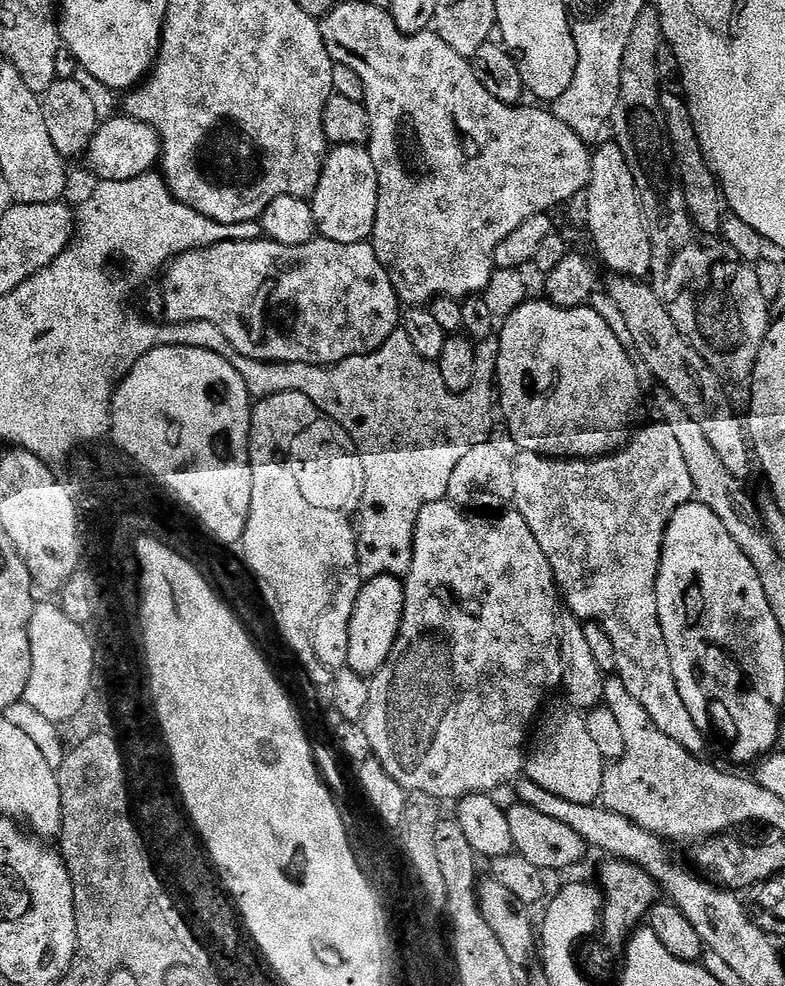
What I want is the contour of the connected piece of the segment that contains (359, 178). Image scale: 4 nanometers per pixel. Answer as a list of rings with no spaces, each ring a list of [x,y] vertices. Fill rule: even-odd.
[[[341,144],[333,147],[324,157],[324,168],[316,191],[311,193],[310,203],[316,219],[316,229],[326,240],[343,244],[363,244],[374,230],[374,218],[378,214],[378,174],[370,158],[367,147],[358,144]]]

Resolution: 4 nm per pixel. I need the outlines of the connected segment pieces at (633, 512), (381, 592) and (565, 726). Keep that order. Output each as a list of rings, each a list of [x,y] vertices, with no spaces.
[[[663,422],[648,424],[644,429],[633,435],[632,439],[620,449],[619,452],[613,452],[611,456],[601,456],[594,460],[565,460],[563,458],[545,458],[534,454],[533,452],[520,452],[512,460],[512,473],[514,474],[514,486],[510,496],[516,504],[515,511],[526,518],[526,526],[538,538],[538,546],[542,546],[542,554],[552,567],[552,576],[556,579],[557,589],[562,593],[562,600],[568,603],[567,611],[575,616],[581,622],[592,621],[604,630],[608,636],[608,644],[612,652],[616,655],[616,672],[619,683],[623,684],[628,693],[631,694],[633,701],[638,705],[639,711],[645,712],[654,722],[657,732],[666,734],[666,738],[674,738],[678,746],[685,748],[687,752],[693,754],[703,753],[706,737],[703,732],[698,730],[694,718],[690,718],[690,710],[686,710],[686,702],[682,702],[682,694],[678,694],[678,686],[674,682],[674,674],[670,670],[670,654],[666,650],[666,638],[662,638],[662,626],[658,618],[658,602],[656,601],[656,579],[660,573],[660,559],[664,549],[664,535],[668,529],[670,518],[683,504],[689,503],[693,499],[692,483],[690,482],[690,469],[686,466],[686,457],[682,455],[682,450],[678,447],[678,441],[670,426]]]
[[[379,576],[361,587],[348,631],[347,667],[359,676],[371,678],[390,658],[404,613],[404,586],[397,577]]]
[[[567,711],[552,712],[544,721],[539,721],[540,729],[538,724],[530,740],[531,751],[524,761],[523,775],[538,782],[542,790],[566,798],[566,802],[596,804],[604,788],[606,761],[602,754],[598,754],[598,745],[590,738],[587,719],[579,711]]]

